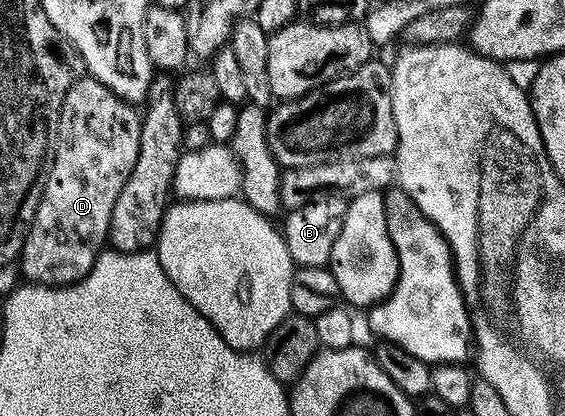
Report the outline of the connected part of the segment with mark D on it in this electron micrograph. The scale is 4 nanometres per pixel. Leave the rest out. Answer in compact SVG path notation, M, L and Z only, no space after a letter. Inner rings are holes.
M83 76L78 82L71 84L71 88L63 100L61 117L55 123L55 145L52 147L51 161L47 166L45 187L41 189L41 199L37 205L33 223L31 223L28 232L25 234L25 243L21 249L19 274L26 283L36 284L38 286L69 286L73 282L82 282L87 276L87 272L91 272L97 255L106 249L107 239L109 237L109 225L111 224L111 212L115 208L115 200L119 200L119 192L123 192L123 184L127 184L127 176L131 176L131 172L135 168L135 160L139 156L141 114L133 110L136 109L130 103L115 97L111 92L111 88L107 88L99 80L95 80L91 76Z

